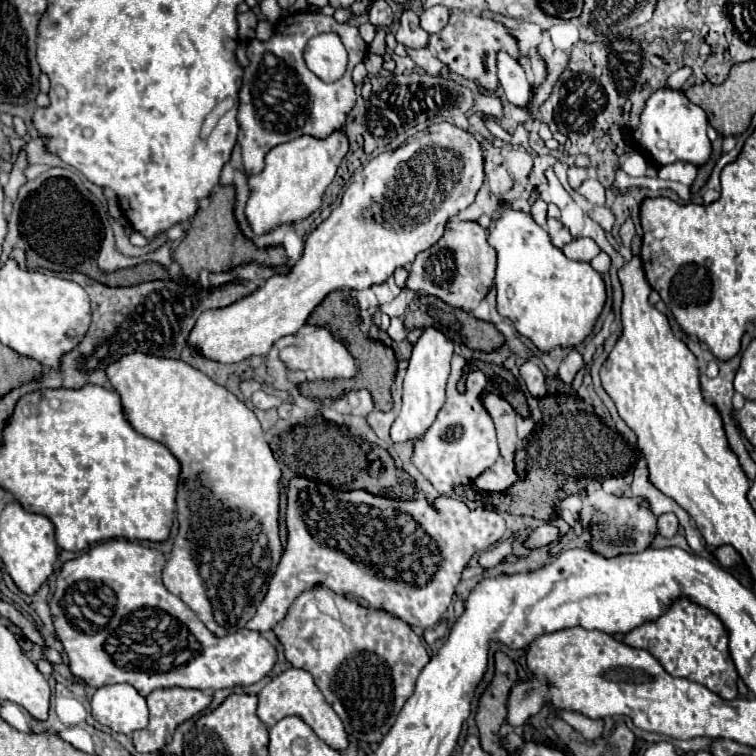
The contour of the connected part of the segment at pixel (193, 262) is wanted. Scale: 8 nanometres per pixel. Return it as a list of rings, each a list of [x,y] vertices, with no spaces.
[[[219,185],[209,197],[209,205],[201,207],[197,211],[197,215],[193,217],[191,231],[187,233],[187,237],[175,251],[175,261],[181,265],[185,277],[195,277],[201,269],[227,271],[227,269],[235,267],[237,263],[245,263],[245,261],[257,261],[261,265],[283,265],[287,261],[287,255],[281,245],[259,249],[259,247],[255,247],[255,243],[251,239],[247,239],[239,231],[237,219],[233,213],[235,195],[237,193],[235,193],[233,185]]]

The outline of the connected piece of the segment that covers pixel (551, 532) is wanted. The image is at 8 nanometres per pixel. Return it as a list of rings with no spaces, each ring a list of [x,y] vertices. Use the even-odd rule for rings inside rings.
[[[543,525],[543,527],[537,527],[529,539],[527,539],[527,547],[543,547],[543,545],[549,545],[549,543],[555,543],[559,537],[559,529],[553,527],[553,525]]]

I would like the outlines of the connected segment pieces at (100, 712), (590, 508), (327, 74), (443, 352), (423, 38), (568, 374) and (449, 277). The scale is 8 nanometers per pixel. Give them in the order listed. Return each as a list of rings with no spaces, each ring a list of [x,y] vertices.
[[[125,683],[99,687],[91,697],[91,715],[101,725],[125,735],[147,727],[145,697]]]
[[[603,495],[597,503],[585,501],[579,511],[579,523],[589,531],[587,549],[593,549],[593,553],[601,553],[601,557],[617,557],[617,553],[639,553],[641,549],[649,549],[653,537],[657,535],[657,517],[653,515],[649,503],[643,497]]]
[[[335,33],[309,39],[305,47],[307,67],[323,81],[337,81],[347,67],[347,51]]]
[[[425,327],[417,343],[413,345],[409,367],[403,379],[403,409],[391,427],[393,441],[415,439],[425,433],[425,429],[435,421],[439,409],[445,403],[445,385],[449,377],[449,363],[453,357],[455,345],[445,333],[433,327]]]
[[[401,21],[401,27],[397,31],[397,43],[419,49],[429,43],[429,33],[421,29],[419,21]]]
[[[571,351],[563,361],[561,361],[561,365],[559,365],[559,379],[563,381],[563,383],[571,383],[573,381],[573,377],[575,377],[575,373],[579,371],[579,367],[581,367],[581,363],[583,363],[583,359],[581,359],[581,353],[579,351]]]
[[[449,221],[447,227],[445,227],[443,237],[439,239],[439,243],[429,247],[427,251],[421,251],[417,255],[417,259],[411,263],[409,271],[411,271],[411,277],[407,281],[407,287],[413,289],[415,293],[435,295],[435,297],[443,299],[445,303],[449,303],[453,307],[459,307],[463,311],[473,311],[493,285],[495,249],[487,243],[487,231],[477,221]]]

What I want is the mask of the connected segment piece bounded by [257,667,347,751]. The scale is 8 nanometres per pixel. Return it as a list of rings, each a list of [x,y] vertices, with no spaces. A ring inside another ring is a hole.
[[[287,669],[285,673],[277,675],[275,679],[271,679],[271,683],[267,683],[261,693],[259,693],[259,707],[257,707],[257,715],[259,719],[271,727],[275,725],[279,719],[287,717],[287,715],[297,715],[301,717],[315,733],[317,737],[321,737],[327,745],[331,745],[333,749],[343,751],[347,747],[347,733],[343,729],[343,723],[339,719],[339,715],[333,711],[333,707],[323,699],[321,691],[317,689],[317,685],[313,683],[313,677],[305,671],[305,669]]]

